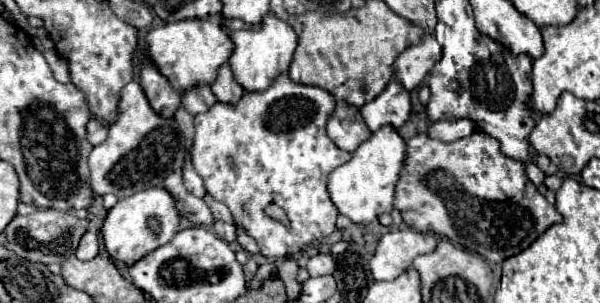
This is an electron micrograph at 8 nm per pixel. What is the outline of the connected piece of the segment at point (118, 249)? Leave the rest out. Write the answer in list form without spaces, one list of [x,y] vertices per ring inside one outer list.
[[[163,187],[145,189],[141,193],[133,193],[131,197],[121,199],[113,209],[109,209],[103,225],[101,237],[109,257],[123,267],[133,265],[153,249],[169,243],[179,231],[179,213],[175,209],[175,201]]]

